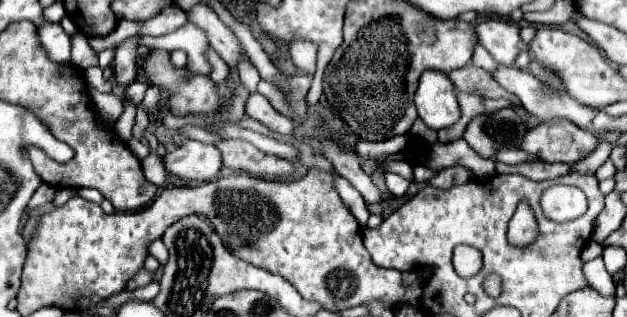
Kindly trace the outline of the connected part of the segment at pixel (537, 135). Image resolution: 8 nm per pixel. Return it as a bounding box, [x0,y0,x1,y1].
[520,121,598,163]

